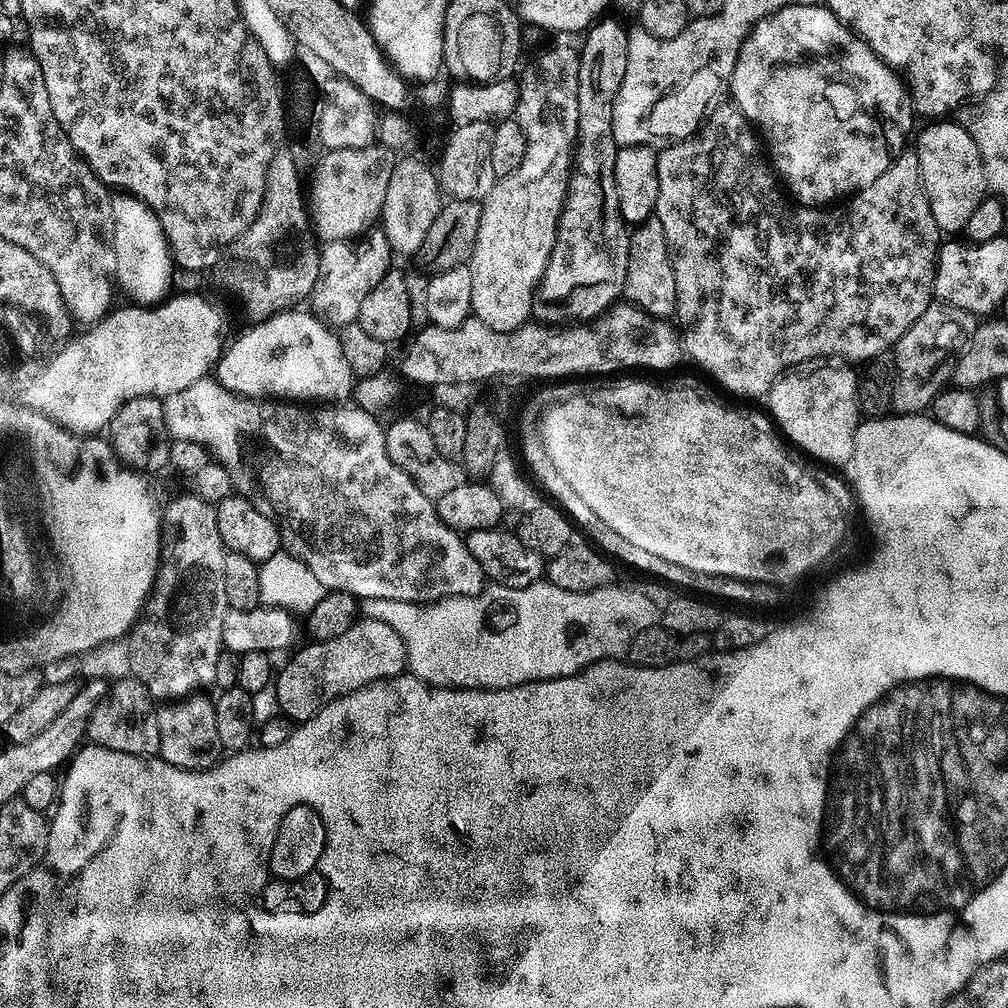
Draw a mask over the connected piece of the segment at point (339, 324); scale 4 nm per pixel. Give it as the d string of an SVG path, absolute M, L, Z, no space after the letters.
M373 231L360 243L333 241L320 248L318 282L310 297L310 308L320 320L336 330L343 330L359 321L366 294L370 294L370 290L382 282L382 278L390 271L391 264L388 263L394 260L394 253L383 231Z

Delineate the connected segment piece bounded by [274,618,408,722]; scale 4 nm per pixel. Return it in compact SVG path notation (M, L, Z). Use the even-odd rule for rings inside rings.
M379 618L367 619L357 619L356 624L350 626L350 630L346 630L346 634L342 634L342 638L336 638L330 643L309 643L309 648L302 649L289 662L283 670L281 678L279 675L278 684L280 680L280 686L277 685L274 690L279 699L280 711L283 715L288 716L294 722L309 720L318 715L330 702L341 700L346 694L350 694L354 690L362 690L379 680L394 678L407 669L408 655L402 638L398 638L398 633L391 626L386 626L386 622L382 622Z

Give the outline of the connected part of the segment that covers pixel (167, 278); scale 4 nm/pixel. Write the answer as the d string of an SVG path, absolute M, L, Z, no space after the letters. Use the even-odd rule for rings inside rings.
M116 194L112 198L114 218L114 250L116 251L116 283L140 306L156 306L172 288L174 251L159 215L133 194Z

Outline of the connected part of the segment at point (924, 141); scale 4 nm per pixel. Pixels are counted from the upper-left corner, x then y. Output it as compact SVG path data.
M946 122L925 123L928 125L921 130L914 151L918 154L922 186L936 227L944 234L960 234L966 222L970 222L970 214L974 214L985 199L984 171L978 150L967 131L961 125L959 128L956 124L942 123Z

